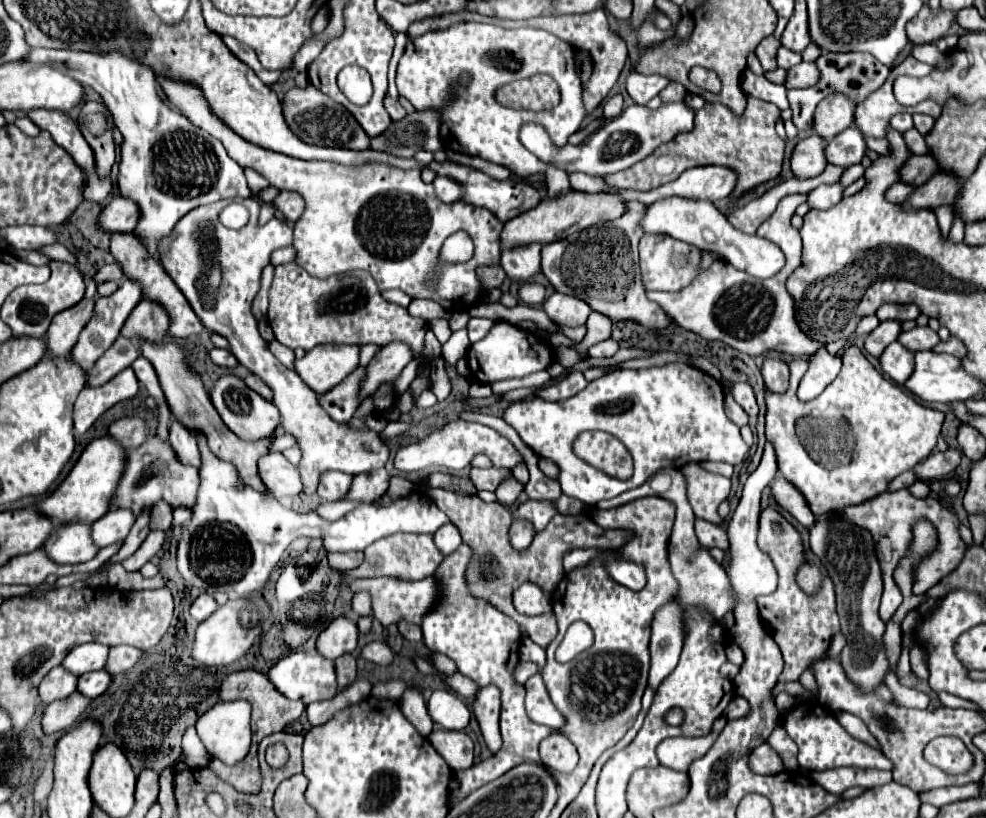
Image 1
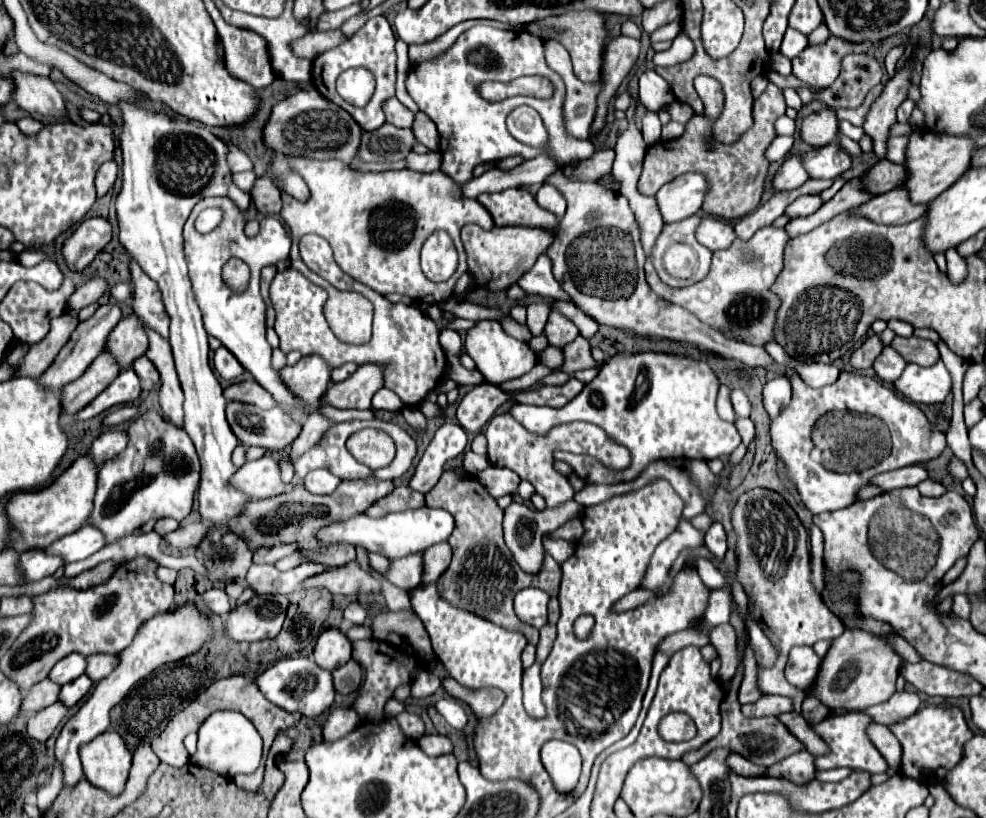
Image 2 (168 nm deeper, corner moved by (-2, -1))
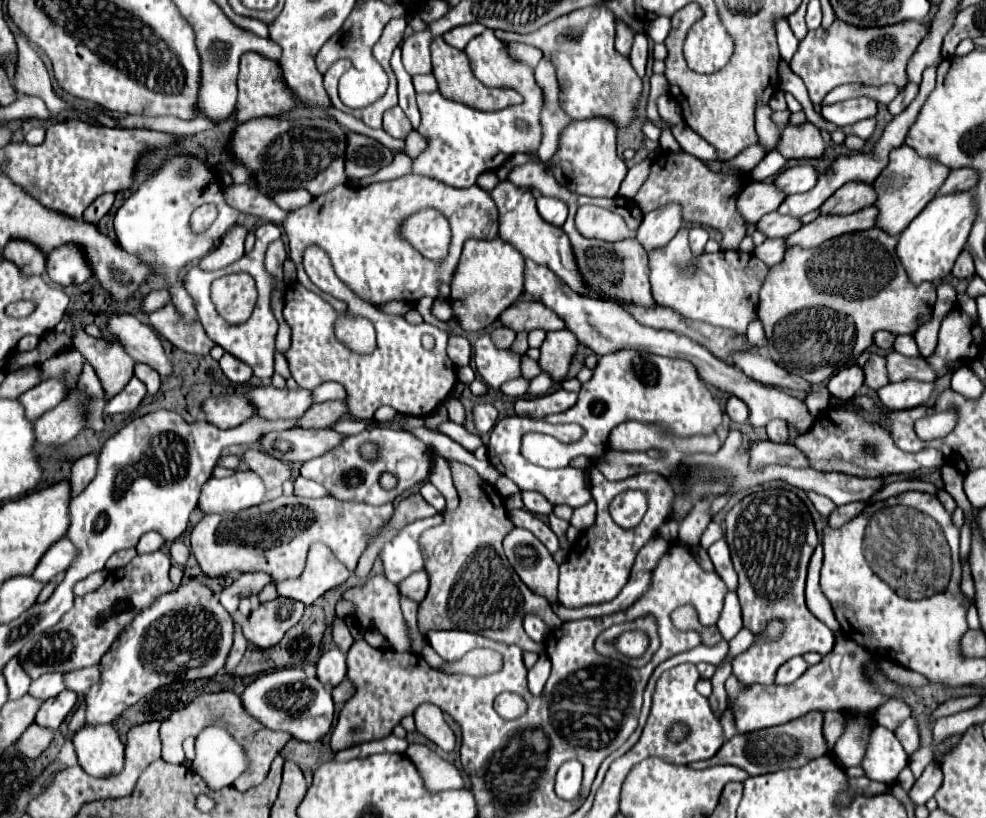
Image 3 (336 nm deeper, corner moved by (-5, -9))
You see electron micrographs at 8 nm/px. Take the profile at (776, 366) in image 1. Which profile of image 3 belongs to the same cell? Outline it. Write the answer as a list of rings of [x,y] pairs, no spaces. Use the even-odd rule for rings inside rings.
[[[771,420],[767,424],[767,436],[771,442],[785,442],[787,440],[787,424],[783,420]]]

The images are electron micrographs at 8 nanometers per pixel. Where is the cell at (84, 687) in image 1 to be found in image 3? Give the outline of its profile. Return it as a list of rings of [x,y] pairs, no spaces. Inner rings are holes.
[[[63,690],[59,696],[43,702],[35,722],[43,724],[45,728],[57,730],[59,724],[65,720],[65,716],[75,708],[75,704],[77,704],[77,694],[71,690]]]

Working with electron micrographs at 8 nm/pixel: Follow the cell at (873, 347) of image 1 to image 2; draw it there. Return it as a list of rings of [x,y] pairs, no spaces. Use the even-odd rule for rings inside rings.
[[[878,334],[870,336],[858,350],[852,352],[852,356],[850,356],[850,368],[852,368],[852,370],[870,368],[872,362],[874,362],[874,358],[880,354],[882,348],[884,348],[884,346],[882,346],[882,342],[880,342],[880,336],[878,336]]]

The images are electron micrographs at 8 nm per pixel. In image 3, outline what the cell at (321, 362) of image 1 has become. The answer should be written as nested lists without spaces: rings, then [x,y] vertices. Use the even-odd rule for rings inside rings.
[[[273,386],[253,388],[249,390],[249,400],[259,410],[259,416],[277,420],[277,418],[299,418],[313,406],[311,390],[297,388],[297,390],[277,390]]]

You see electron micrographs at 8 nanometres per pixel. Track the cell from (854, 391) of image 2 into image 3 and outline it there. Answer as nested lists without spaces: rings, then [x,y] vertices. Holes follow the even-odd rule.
[[[855,396],[855,404],[865,408],[873,420],[857,416],[849,410],[839,410],[839,422],[833,420],[831,410],[823,412],[815,418],[813,426],[795,440],[795,446],[807,456],[809,466],[819,472],[845,472],[859,478],[875,478],[875,476],[891,476],[891,474],[907,474],[923,468],[937,468],[943,466],[943,454],[939,450],[925,450],[917,454],[907,454],[899,450],[893,442],[891,430],[881,424],[879,418],[885,416],[883,408],[875,404],[869,396]]]

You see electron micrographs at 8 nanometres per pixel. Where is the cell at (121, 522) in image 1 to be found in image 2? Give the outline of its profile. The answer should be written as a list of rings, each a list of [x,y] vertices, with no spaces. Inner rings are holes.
[[[84,524],[80,530],[76,530],[74,534],[68,534],[60,540],[56,540],[54,544],[50,544],[46,548],[46,552],[50,556],[58,556],[64,560],[64,564],[76,562],[76,560],[84,560],[90,554],[98,552],[104,544],[104,536],[100,536],[100,532],[96,532],[96,528]]]

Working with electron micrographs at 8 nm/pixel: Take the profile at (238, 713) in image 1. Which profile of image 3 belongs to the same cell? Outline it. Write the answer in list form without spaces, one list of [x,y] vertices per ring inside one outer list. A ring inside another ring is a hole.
[[[209,726],[197,736],[197,756],[191,770],[195,770],[211,790],[225,788],[235,782],[249,768],[247,750],[227,732],[227,728]]]

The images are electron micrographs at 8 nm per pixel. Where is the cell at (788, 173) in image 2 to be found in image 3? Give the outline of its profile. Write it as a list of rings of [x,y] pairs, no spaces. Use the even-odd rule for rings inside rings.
[[[749,182],[739,196],[737,208],[749,224],[757,224],[765,214],[777,210],[785,198],[787,194],[783,194],[773,182]]]

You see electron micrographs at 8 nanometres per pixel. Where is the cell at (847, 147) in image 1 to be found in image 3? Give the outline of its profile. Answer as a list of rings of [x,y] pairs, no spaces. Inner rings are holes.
[[[799,164],[799,166],[787,168],[785,172],[781,172],[775,184],[787,194],[797,194],[797,192],[811,190],[817,178],[819,178],[819,172],[811,164]]]

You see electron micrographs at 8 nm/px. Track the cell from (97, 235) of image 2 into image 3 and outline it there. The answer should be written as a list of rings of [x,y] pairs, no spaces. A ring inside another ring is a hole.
[[[63,244],[49,252],[47,256],[49,278],[61,286],[83,284],[93,276],[91,264],[83,252],[81,244]]]

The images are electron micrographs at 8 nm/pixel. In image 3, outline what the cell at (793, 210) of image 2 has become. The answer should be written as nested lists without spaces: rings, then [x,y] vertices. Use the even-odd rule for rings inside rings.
[[[771,212],[767,216],[763,216],[763,220],[757,222],[757,228],[767,234],[767,238],[785,238],[791,236],[791,232],[799,230],[801,220],[795,216],[783,216],[779,212]]]

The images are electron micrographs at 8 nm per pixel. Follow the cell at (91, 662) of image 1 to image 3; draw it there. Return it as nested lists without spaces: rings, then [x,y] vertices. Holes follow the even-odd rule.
[[[55,672],[55,674],[43,674],[39,676],[31,688],[29,688],[29,694],[31,696],[37,696],[41,700],[47,700],[47,698],[53,698],[57,696],[59,692],[63,692],[63,674],[61,672]]]

